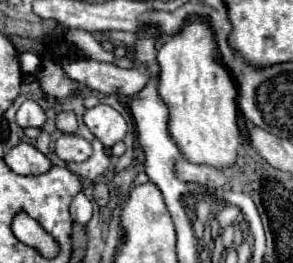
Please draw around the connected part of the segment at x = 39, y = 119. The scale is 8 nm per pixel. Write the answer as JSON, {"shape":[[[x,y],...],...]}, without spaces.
{"shape":[[[25,100],[17,110],[17,124],[21,128],[27,128],[27,126],[43,128],[45,122],[47,122],[47,114],[35,100]]]}

